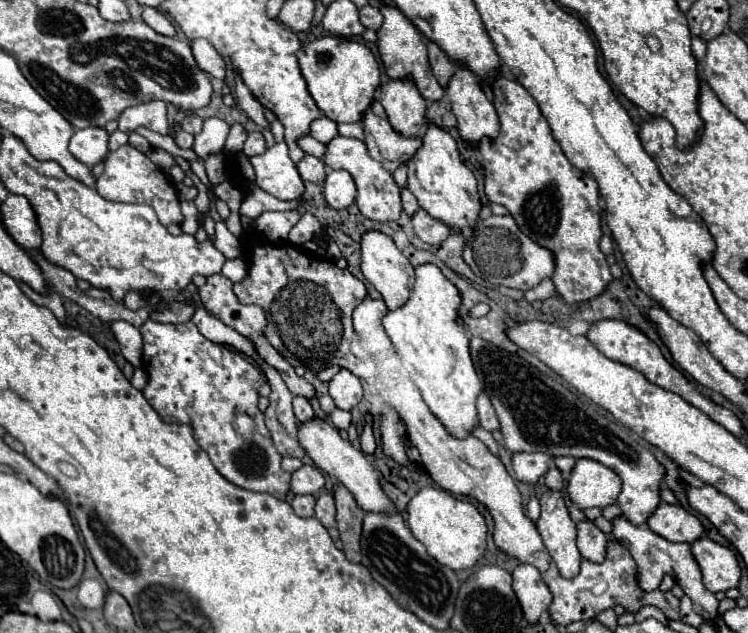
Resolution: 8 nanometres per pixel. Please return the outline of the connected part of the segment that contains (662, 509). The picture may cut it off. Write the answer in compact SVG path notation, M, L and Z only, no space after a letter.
M662 503L648 519L648 527L660 537L676 543L694 543L704 535L700 519L680 505Z

